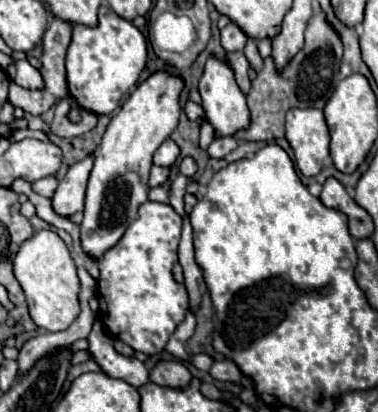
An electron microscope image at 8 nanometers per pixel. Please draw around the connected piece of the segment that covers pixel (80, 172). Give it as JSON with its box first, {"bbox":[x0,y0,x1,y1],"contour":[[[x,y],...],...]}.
{"bbox":[53,154,93,216],"contour":[[[93,154],[75,162],[69,168],[67,176],[59,182],[59,188],[53,196],[53,210],[57,214],[71,216],[73,212],[83,210],[83,200],[85,200],[85,190],[87,190],[91,166],[93,166]]]}

